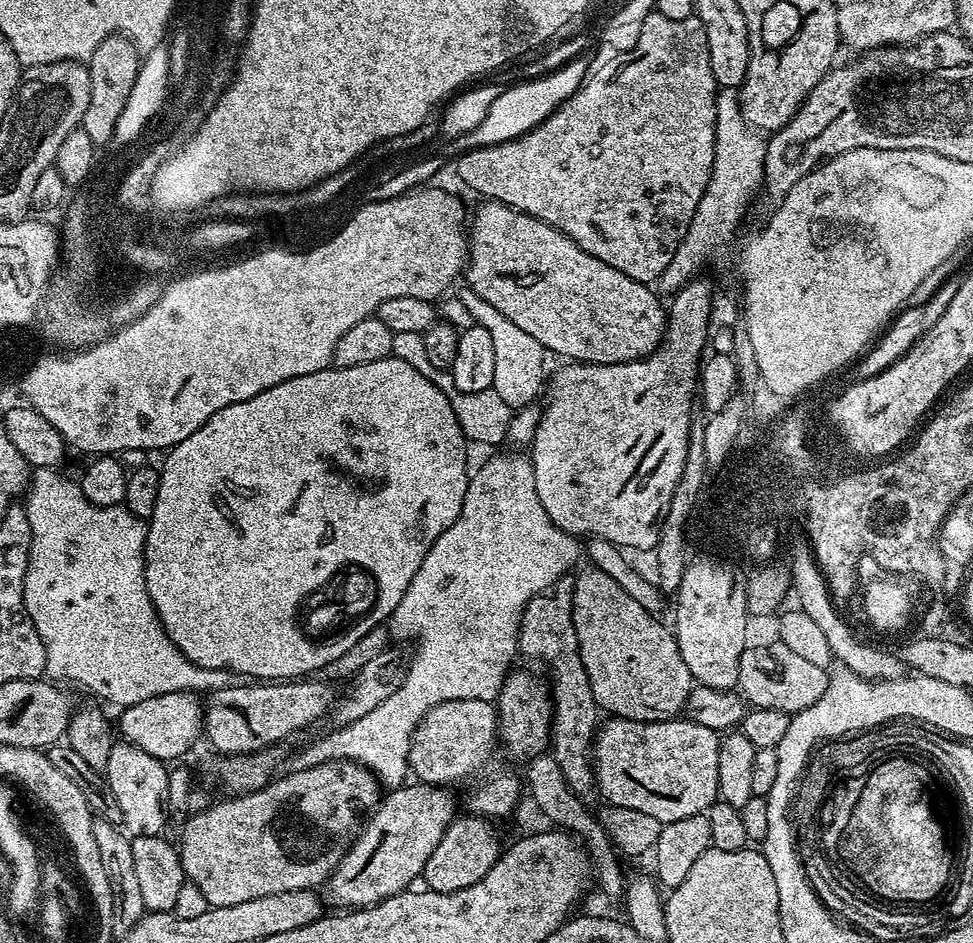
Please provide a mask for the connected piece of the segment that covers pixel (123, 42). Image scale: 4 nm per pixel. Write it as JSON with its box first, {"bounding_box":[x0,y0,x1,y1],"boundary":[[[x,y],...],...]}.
{"bounding_box":[82,34,141,146],"boundary":[[[123,34],[108,36],[98,42],[94,54],[88,57],[86,63],[90,74],[90,106],[86,106],[82,127],[96,146],[111,145],[114,128],[122,124],[121,113],[135,79],[138,78],[141,59],[136,45]]]}

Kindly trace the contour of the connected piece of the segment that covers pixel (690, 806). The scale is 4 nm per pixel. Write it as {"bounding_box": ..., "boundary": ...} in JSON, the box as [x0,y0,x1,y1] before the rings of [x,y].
{"bounding_box":[594,716,720,826],"boundary":[[[621,716],[608,718],[599,725],[594,741],[594,784],[614,806],[626,806],[626,810],[638,810],[658,818],[661,826],[670,822],[682,822],[682,818],[702,816],[716,803],[718,790],[718,750],[720,736],[710,726],[698,726],[686,718],[638,722]]]}

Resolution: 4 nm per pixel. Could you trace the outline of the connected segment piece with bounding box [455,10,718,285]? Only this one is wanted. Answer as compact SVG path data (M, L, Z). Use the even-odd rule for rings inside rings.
M652 11L644 23L638 37L637 45L629 52L621 52L611 57L601 68L593 67L580 88L554 114L550 114L539 124L513 140L507 140L494 146L475 148L464 152L455 161L456 176L472 192L477 192L484 200L497 200L511 208L525 212L528 216L538 218L550 226L554 226L562 234L566 234L586 254L594 254L598 262L606 262L606 266L614 266L614 270L622 270L630 278L651 285L659 281L662 270L670 266L670 258L674 258L674 250L686 238L686 230L690 230L690 218L694 218L694 210L698 210L698 202L702 202L702 194L706 194L706 186L710 182L710 174L714 166L716 153L716 79L714 70L710 70L710 46L706 46L706 30L700 19L692 15L690 18L665 18L663 14Z

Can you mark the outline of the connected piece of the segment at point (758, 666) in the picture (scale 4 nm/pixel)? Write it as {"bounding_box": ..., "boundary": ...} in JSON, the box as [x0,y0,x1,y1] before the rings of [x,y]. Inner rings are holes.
{"bounding_box":[738,643,829,714],"boundary":[[[782,643],[756,644],[745,648],[738,662],[738,691],[753,708],[795,714],[814,706],[826,694],[829,673],[792,652]]]}

